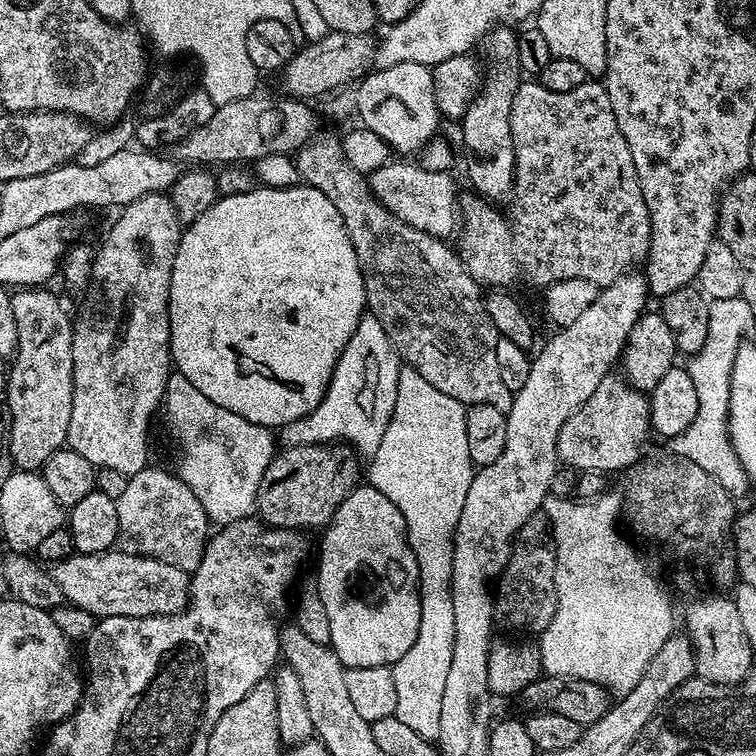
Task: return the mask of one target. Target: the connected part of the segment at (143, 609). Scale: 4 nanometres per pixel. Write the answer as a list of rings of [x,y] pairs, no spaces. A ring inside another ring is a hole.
[[[109,550],[98,554],[73,554],[60,560],[50,568],[54,582],[62,590],[65,601],[75,608],[86,610],[94,617],[101,616],[172,616],[188,607],[189,573],[178,570],[166,562],[154,558],[126,554],[119,550]]]

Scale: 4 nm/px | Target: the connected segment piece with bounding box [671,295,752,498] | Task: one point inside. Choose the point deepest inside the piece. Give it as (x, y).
(706, 442)

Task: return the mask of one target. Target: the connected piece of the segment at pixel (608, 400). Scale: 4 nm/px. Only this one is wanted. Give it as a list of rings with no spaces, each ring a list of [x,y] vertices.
[[[609,374],[598,382],[598,390],[570,418],[558,434],[556,455],[561,465],[611,474],[623,473],[645,455],[644,443],[650,437],[652,418],[649,397],[633,388],[623,375]]]

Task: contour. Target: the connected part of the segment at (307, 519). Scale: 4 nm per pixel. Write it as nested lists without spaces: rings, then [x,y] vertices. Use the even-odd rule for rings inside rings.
[[[322,444],[289,445],[271,460],[259,486],[256,499],[257,513],[269,527],[292,531],[304,528],[323,529],[338,510],[338,506],[357,487],[362,468],[356,465],[357,457],[348,446]]]

